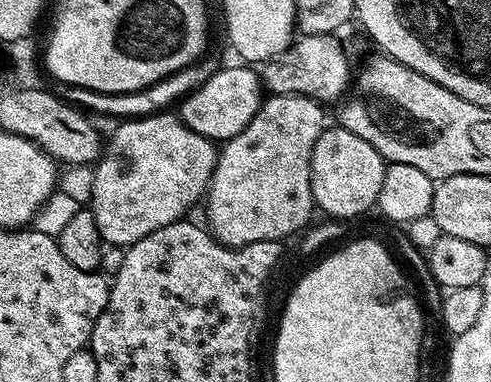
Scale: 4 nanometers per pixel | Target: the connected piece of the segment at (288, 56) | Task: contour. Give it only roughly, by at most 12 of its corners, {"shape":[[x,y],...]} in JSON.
{"shape":[[335,35],[296,38],[262,64],[271,95],[342,100],[353,79]]}

